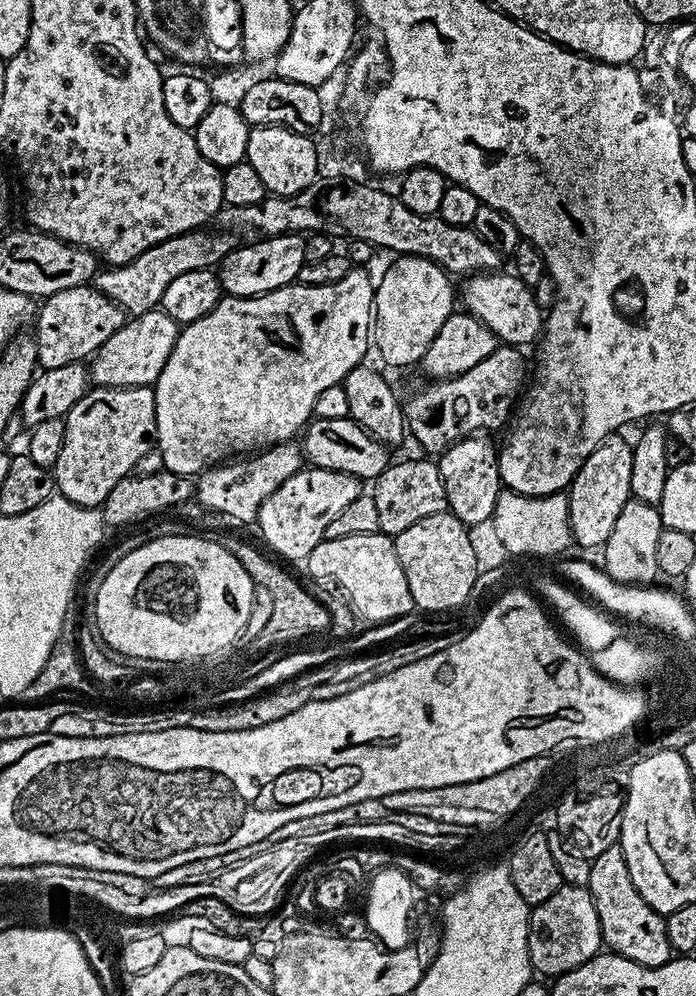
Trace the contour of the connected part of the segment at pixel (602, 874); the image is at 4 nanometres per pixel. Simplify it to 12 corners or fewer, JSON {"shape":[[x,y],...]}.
{"shape":[[619,846],[590,866],[588,893],[609,953],[673,959],[666,919],[638,894]]}

